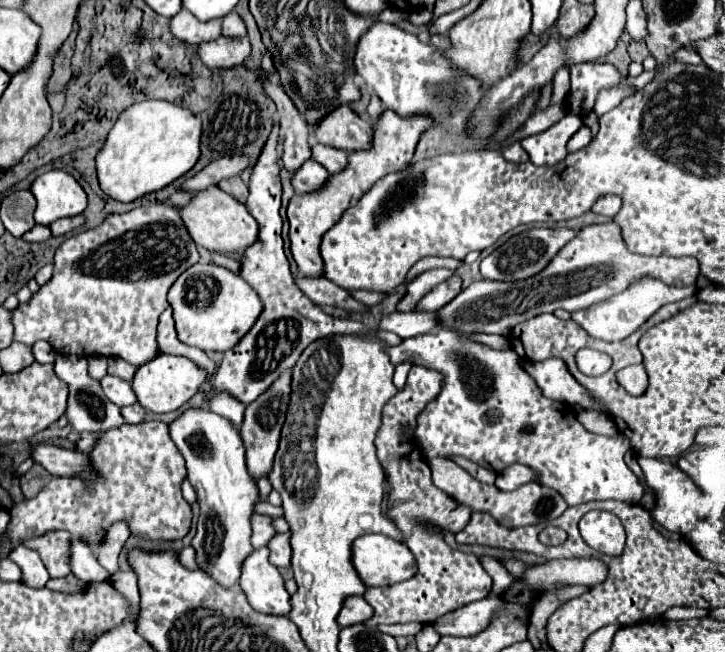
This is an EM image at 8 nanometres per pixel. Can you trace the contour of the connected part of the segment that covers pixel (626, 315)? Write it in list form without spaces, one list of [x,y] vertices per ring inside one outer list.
[[[641,278],[637,282],[633,282],[625,292],[611,296],[603,302],[597,302],[585,310],[577,310],[571,314],[571,318],[583,328],[587,330],[589,336],[599,338],[599,340],[607,340],[607,342],[615,342],[615,340],[623,340],[627,338],[631,332],[635,332],[651,314],[655,314],[663,304],[669,302],[679,302],[681,298],[693,296],[697,292],[695,285],[689,288],[675,288],[675,286],[667,286],[661,284],[661,280],[653,280],[653,278]]]

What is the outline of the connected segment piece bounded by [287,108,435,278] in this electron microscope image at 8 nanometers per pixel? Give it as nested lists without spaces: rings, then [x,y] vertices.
[[[385,108],[379,118],[373,122],[373,144],[369,150],[361,150],[361,152],[349,152],[349,162],[347,166],[341,170],[341,172],[335,172],[331,174],[329,178],[329,184],[325,184],[325,188],[321,188],[321,192],[307,192],[307,194],[295,194],[291,200],[289,200],[289,206],[287,206],[287,218],[289,218],[289,240],[291,240],[291,254],[295,258],[295,264],[297,264],[297,270],[299,270],[299,276],[311,276],[311,278],[323,278],[323,260],[321,260],[321,254],[319,254],[319,246],[321,246],[321,238],[323,234],[333,228],[339,218],[343,216],[343,212],[351,206],[355,206],[359,202],[359,198],[363,196],[365,190],[369,190],[381,176],[385,176],[387,172],[397,172],[401,168],[407,168],[413,160],[413,154],[415,154],[415,148],[421,140],[421,136],[429,130],[429,128],[435,128],[435,120],[431,120],[431,116],[427,112],[423,112],[421,116],[397,116],[397,112]]]

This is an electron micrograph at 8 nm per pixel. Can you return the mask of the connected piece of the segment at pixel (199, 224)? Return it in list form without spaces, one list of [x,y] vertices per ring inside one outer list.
[[[209,186],[205,190],[199,190],[193,194],[189,204],[179,208],[179,216],[193,238],[193,242],[199,248],[205,248],[209,252],[243,252],[247,246],[251,246],[257,240],[257,222],[255,218],[245,210],[245,204],[237,202],[233,196],[223,192],[219,186]]]

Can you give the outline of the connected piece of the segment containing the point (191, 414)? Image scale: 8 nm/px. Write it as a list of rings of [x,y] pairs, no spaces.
[[[189,408],[169,424],[169,434],[187,462],[187,480],[195,488],[197,502],[201,506],[197,534],[191,542],[191,546],[195,548],[197,566],[203,572],[207,572],[213,580],[217,580],[217,584],[223,584],[223,588],[231,588],[237,584],[241,576],[241,564],[245,562],[245,556],[253,552],[249,542],[249,536],[251,536],[249,516],[253,514],[253,504],[259,500],[257,484],[253,482],[245,466],[245,450],[243,450],[239,432],[237,428],[233,428],[233,424],[229,424],[229,420],[223,420],[221,416],[217,416],[207,408]]]

